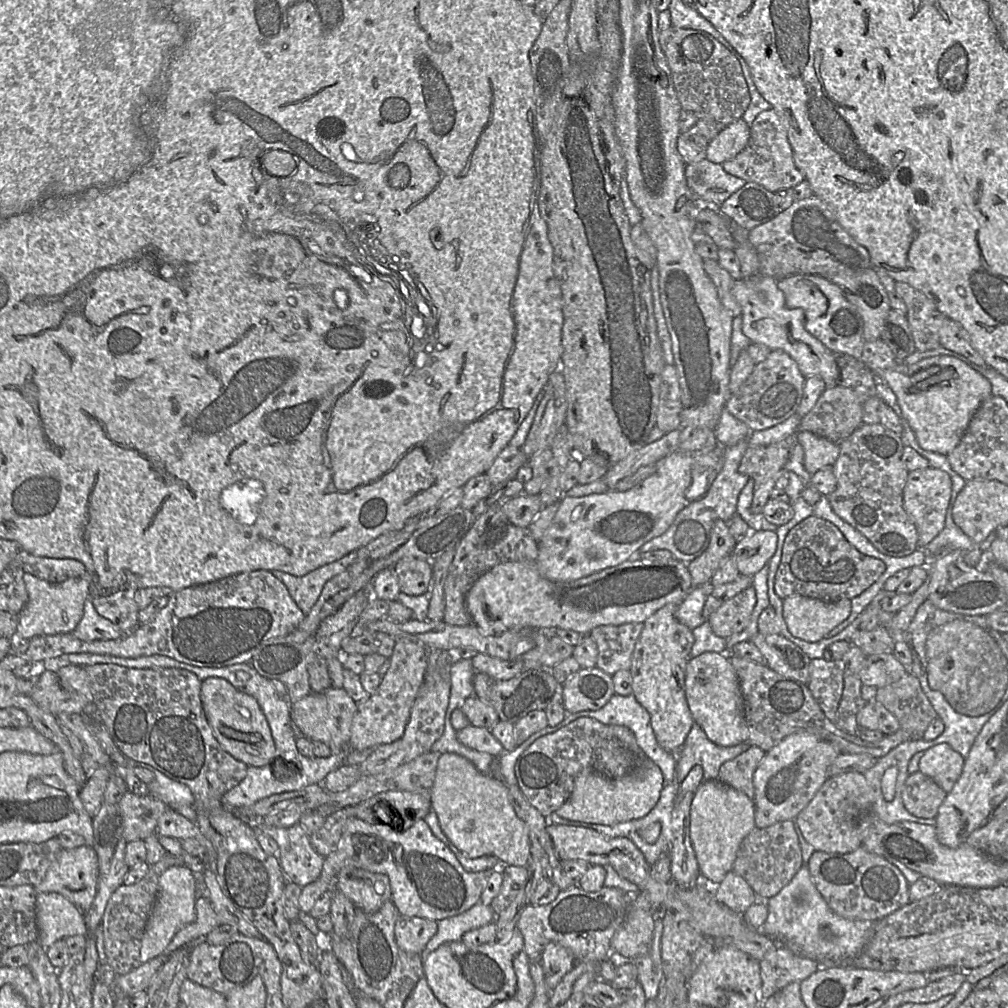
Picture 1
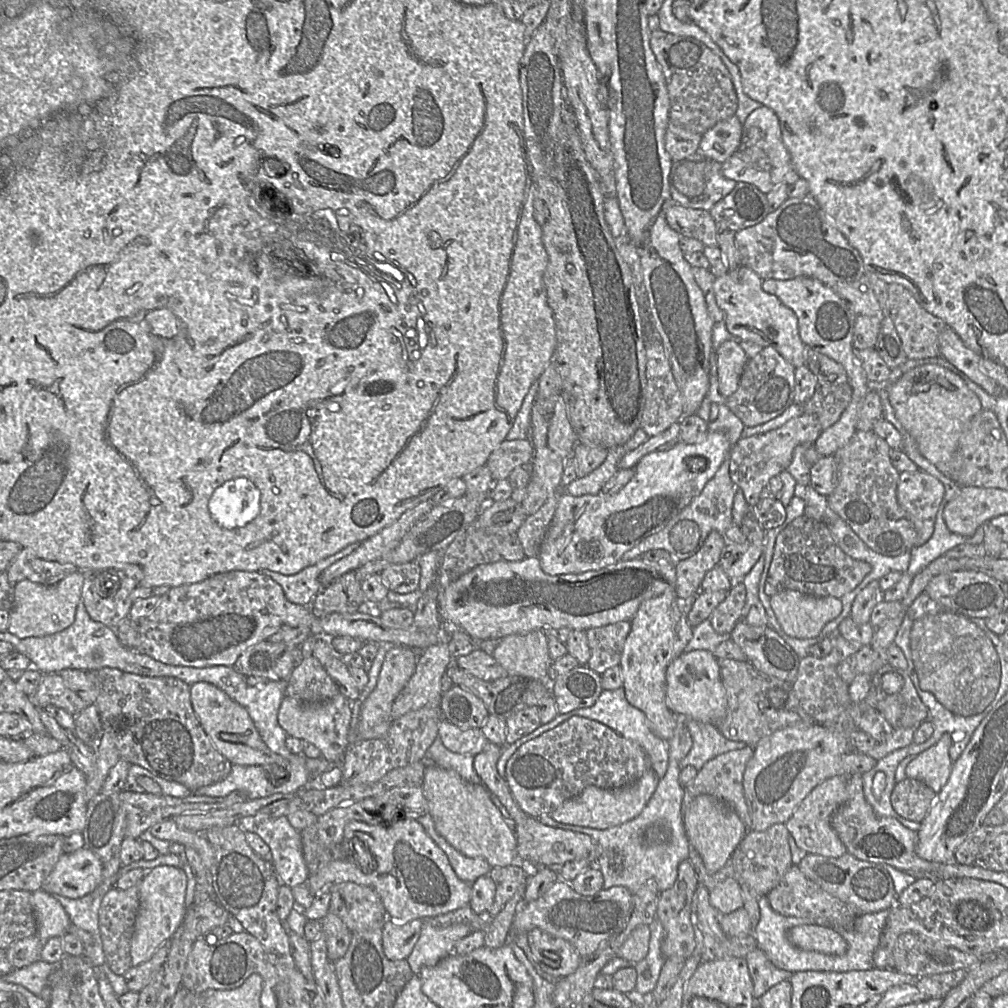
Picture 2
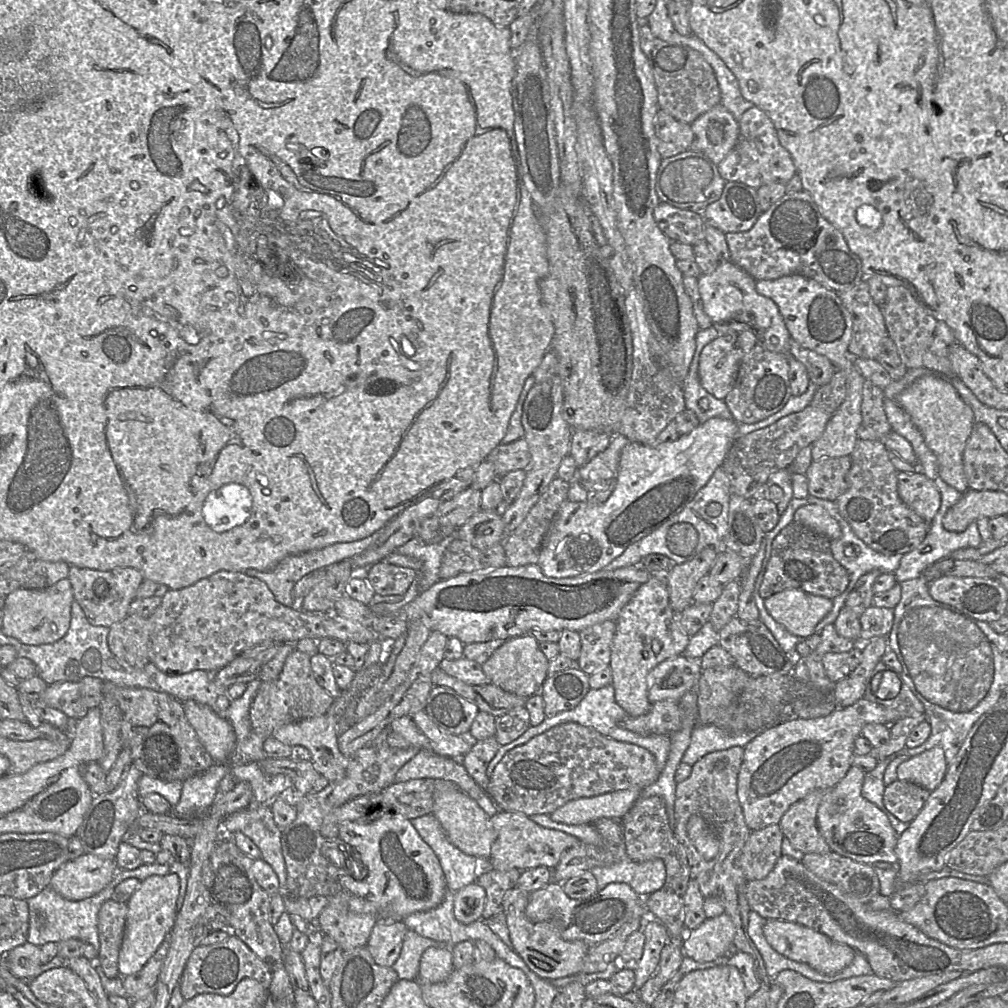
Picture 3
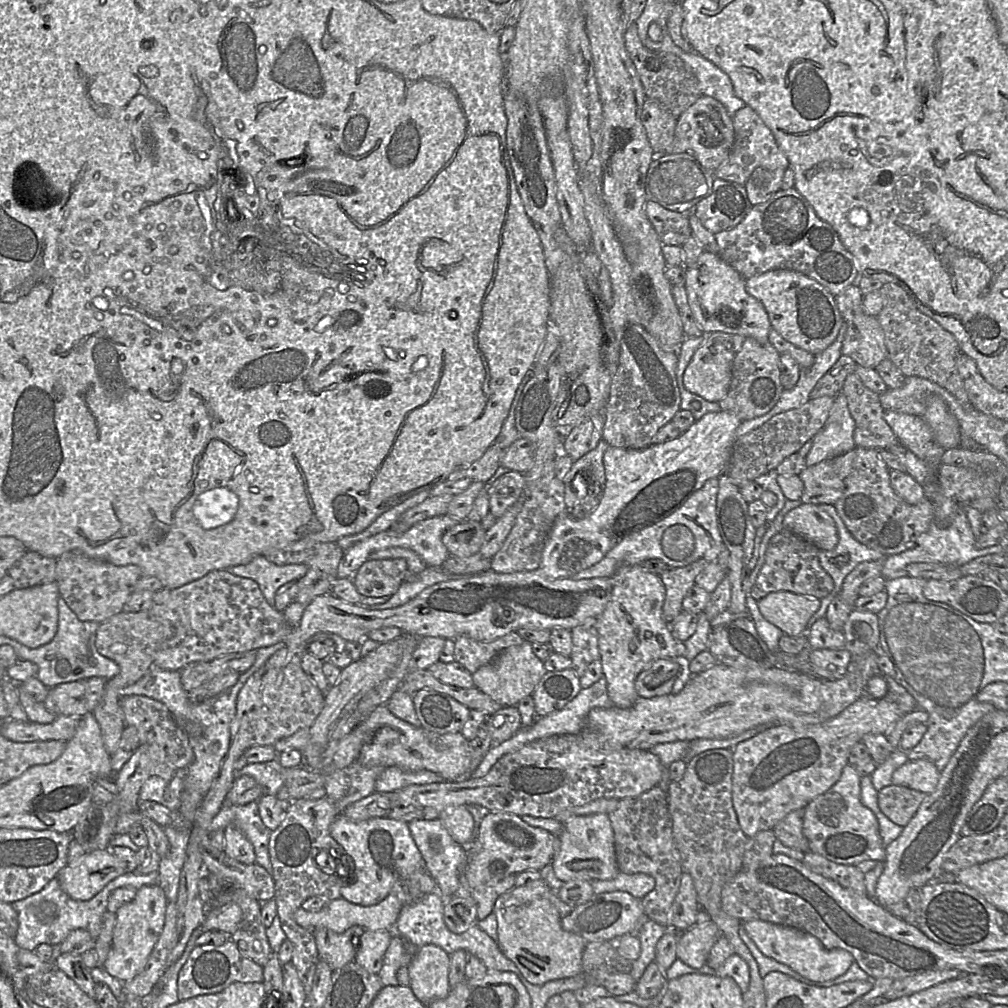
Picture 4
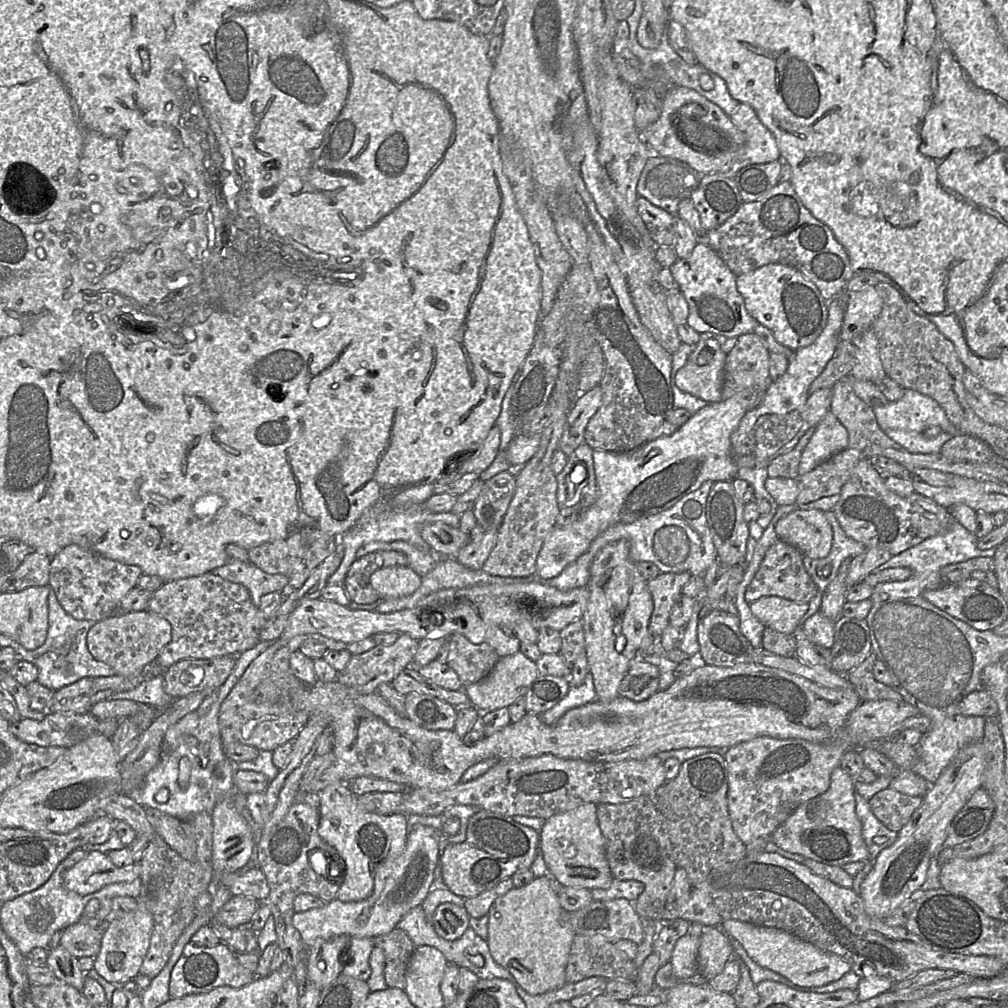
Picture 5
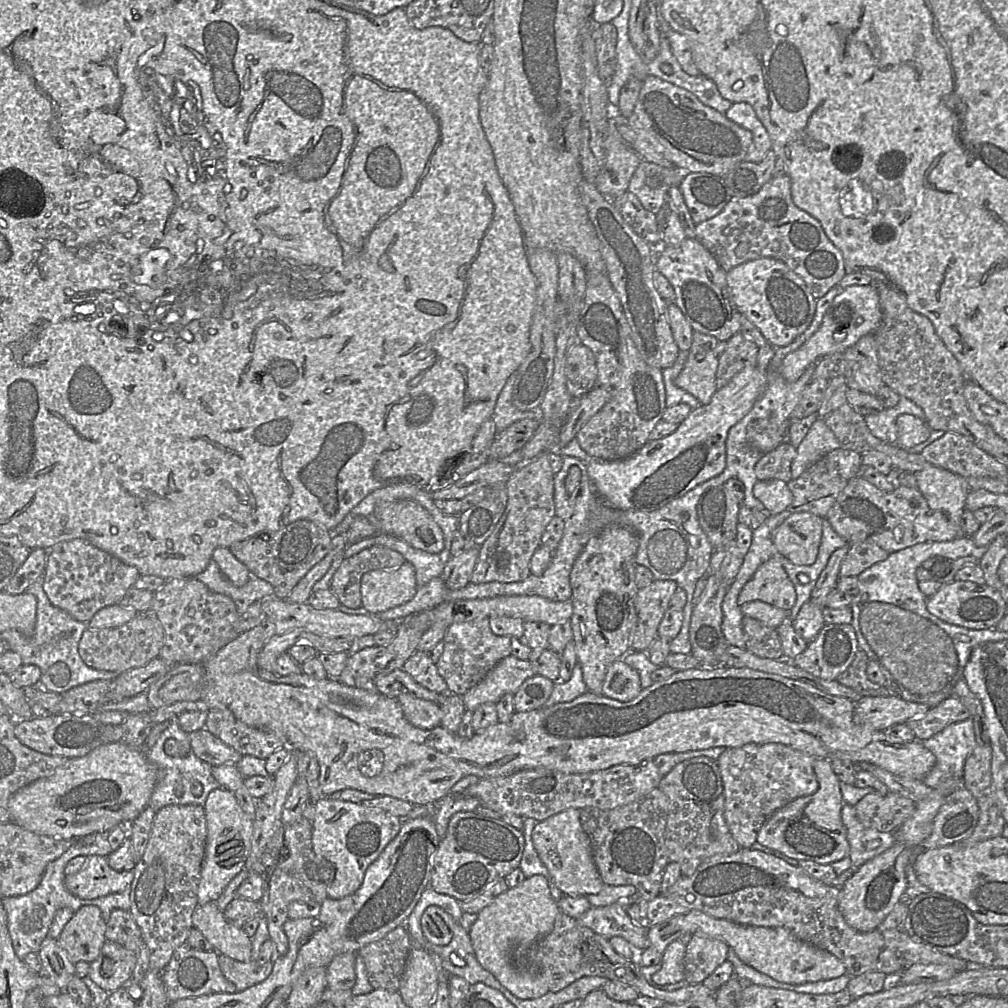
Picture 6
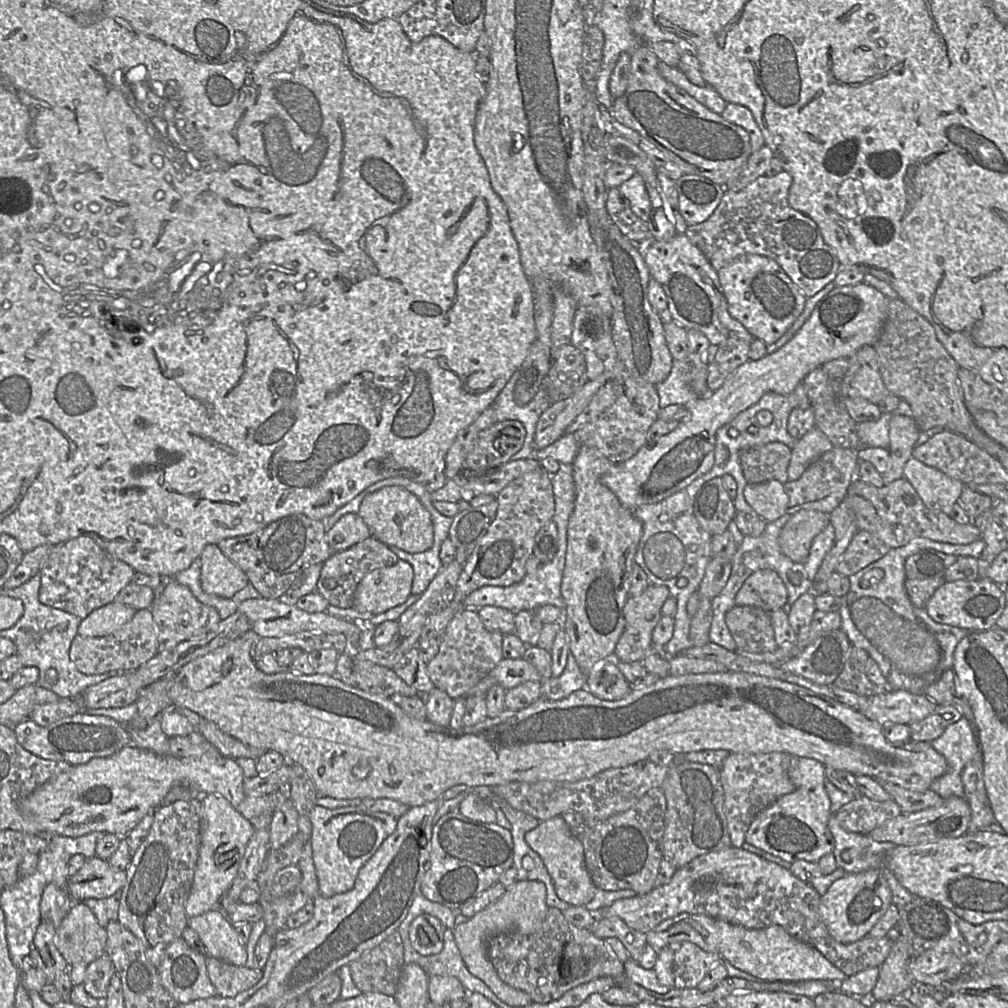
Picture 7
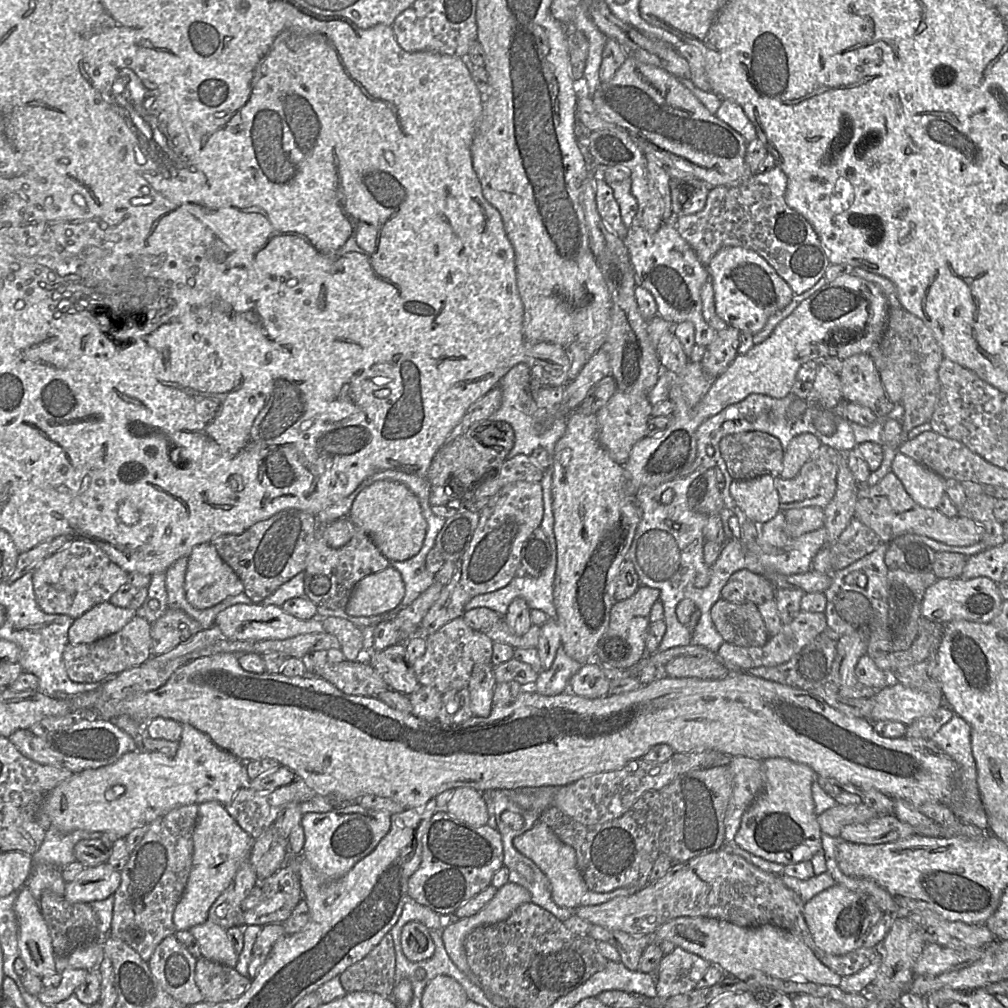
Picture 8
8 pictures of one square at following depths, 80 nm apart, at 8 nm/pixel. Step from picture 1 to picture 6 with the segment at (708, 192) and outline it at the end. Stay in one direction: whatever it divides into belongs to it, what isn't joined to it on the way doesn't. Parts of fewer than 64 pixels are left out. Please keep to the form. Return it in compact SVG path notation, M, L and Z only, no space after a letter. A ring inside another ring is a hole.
M642 161L633 174L627 191L635 195L641 205L656 214L668 201L671 187L679 187L684 177L691 172L673 167L663 167Z

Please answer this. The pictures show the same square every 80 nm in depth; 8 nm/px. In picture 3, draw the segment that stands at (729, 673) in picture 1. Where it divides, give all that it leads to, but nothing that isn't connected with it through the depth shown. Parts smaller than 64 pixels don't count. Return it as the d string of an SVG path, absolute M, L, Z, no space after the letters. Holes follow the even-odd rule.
M683 654L661 662L651 670L647 677L650 702L665 700L679 702L686 693L693 690L702 672L703 669L699 659L687 658Z

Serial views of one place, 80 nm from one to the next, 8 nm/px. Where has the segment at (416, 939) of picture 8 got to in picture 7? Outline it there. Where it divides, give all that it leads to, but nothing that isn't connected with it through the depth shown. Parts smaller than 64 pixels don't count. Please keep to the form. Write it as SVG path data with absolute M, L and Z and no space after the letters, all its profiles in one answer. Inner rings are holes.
M421 914L409 926L409 940L413 949L423 956L435 955L443 948L446 927L430 914Z

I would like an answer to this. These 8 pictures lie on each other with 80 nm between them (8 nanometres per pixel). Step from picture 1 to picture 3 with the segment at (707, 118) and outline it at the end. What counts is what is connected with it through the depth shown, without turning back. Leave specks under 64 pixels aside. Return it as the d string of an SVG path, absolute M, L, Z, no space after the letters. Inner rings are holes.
M645 25L640 26L640 42L653 72L660 109L676 120L690 125L700 115L721 104L714 71L700 52L665 42L654 36L649 26Z

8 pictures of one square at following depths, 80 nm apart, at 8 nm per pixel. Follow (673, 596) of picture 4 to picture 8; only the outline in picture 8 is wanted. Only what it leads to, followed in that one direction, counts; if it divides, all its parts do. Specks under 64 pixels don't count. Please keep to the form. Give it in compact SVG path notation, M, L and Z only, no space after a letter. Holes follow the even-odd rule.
M640 586L629 599L616 602L611 609L607 631L597 643L594 662L604 670L625 670L632 668L646 653L645 637L650 626L649 615L652 606L659 600L660 591Z

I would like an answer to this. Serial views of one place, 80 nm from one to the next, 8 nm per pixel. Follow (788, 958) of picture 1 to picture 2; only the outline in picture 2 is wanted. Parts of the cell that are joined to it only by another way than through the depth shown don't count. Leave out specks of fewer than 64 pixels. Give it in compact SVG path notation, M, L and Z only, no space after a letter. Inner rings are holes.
M758 948L749 952L744 958L753 982L753 997L757 1001L776 984L789 980L794 973L777 968L767 955Z

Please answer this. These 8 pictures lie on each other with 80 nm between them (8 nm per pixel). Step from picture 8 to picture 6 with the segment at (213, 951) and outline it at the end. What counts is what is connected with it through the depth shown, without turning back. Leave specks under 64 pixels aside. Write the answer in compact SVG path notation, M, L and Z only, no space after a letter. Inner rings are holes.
M216 901L197 906L192 923L220 955L240 962L251 960L252 938L241 927L226 920Z

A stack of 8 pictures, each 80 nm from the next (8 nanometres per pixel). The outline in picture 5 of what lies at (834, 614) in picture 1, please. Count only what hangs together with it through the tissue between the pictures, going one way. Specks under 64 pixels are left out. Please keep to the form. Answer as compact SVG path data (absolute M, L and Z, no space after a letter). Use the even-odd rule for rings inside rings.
M778 596L761 597L750 603L753 615L766 627L792 636L809 609L808 603L798 603Z

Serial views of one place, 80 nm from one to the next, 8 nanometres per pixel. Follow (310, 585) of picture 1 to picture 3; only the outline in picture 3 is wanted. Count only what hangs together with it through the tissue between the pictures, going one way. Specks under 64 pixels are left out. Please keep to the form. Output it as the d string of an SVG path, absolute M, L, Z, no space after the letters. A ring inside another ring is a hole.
M382 528L370 536L360 540L335 543L323 549L313 550L299 555L288 556L281 560L274 568L268 571L259 571L250 568L245 570L244 573L248 576L258 578L265 582L279 603L285 606L292 606L293 602L296 602L294 597L294 587L299 580L317 569L321 569L333 563L349 559L352 556L363 552L378 539L381 533Z

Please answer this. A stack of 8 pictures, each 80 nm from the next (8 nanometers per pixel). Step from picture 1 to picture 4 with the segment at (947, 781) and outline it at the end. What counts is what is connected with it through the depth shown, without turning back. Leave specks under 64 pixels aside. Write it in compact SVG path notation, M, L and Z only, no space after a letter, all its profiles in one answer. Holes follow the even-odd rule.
M927 759L908 760L892 775L893 785L902 785L929 795L938 784L941 772Z

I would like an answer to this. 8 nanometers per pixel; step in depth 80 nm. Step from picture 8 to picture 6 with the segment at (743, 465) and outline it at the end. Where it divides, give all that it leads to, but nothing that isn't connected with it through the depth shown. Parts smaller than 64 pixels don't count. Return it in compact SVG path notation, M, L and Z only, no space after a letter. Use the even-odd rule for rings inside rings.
M787 442L763 454L754 468L758 481L782 480L788 483L792 480L791 465L796 454L796 449Z

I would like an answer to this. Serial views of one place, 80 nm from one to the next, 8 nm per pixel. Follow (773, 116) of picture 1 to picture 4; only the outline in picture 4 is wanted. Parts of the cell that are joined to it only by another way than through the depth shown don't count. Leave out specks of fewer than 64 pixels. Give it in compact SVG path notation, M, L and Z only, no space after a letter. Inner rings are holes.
M745 105L739 109L732 121L735 131L734 145L727 159L714 171L716 178L744 185L756 168L786 170L789 167L789 161L779 149L772 131L750 106Z

